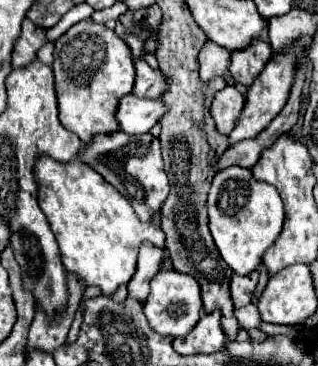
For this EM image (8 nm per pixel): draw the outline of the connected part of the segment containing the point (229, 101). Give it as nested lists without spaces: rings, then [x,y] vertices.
[[[226,85],[224,89],[220,89],[214,95],[214,101],[210,107],[216,129],[222,135],[230,135],[232,129],[236,127],[236,121],[238,121],[242,109],[244,109],[244,97],[240,95],[240,91],[236,87]]]

